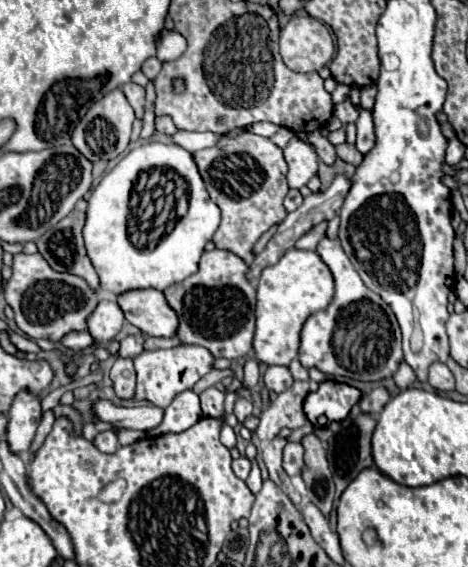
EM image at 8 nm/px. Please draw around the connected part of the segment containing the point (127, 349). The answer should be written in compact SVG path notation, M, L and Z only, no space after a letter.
M129 335L121 341L121 357L137 357L143 351L143 343L145 343L145 335Z

